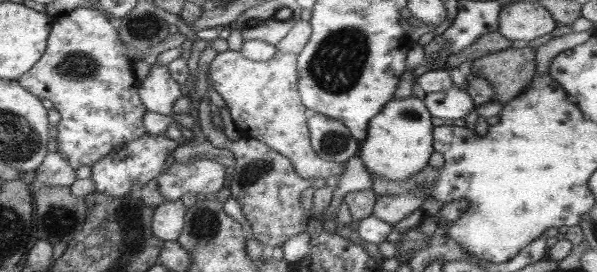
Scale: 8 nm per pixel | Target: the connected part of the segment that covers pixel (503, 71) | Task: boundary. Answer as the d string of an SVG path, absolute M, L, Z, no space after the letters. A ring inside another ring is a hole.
M522 45L510 47L472 62L470 73L483 77L492 88L492 103L508 103L514 99L535 76L537 63L535 48Z

